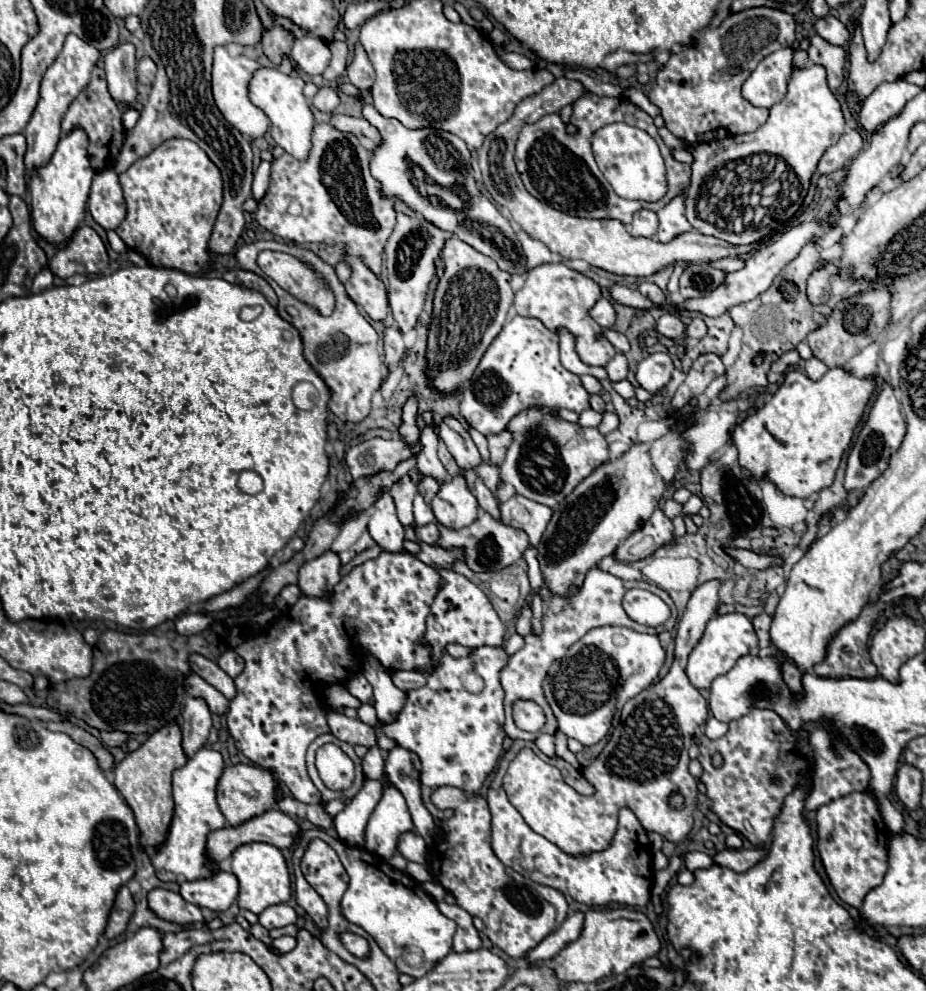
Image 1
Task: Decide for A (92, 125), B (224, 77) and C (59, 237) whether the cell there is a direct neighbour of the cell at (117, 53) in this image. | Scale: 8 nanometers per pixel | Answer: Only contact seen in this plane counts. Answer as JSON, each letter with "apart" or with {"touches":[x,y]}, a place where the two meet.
{"A":{"touches":[107,85]},"B":"apart","C":"apart"}

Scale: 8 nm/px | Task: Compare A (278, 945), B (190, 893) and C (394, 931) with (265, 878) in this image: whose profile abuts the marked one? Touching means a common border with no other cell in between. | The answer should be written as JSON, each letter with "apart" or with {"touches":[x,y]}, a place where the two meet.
{"A":"apart","B":{"touches":[238,883]},"C":{"touches":[292,880]}}

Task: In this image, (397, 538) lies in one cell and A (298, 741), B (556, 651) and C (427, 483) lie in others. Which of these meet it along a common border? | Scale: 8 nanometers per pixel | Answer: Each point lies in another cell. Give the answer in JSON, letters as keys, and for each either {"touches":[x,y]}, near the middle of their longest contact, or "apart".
{"A":{"touches":[393,552]},"B":"apart","C":"apart"}

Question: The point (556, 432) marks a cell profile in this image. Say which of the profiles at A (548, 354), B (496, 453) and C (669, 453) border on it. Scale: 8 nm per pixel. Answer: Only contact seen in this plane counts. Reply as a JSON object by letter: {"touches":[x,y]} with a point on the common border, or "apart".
{"A":{"touches":[525,409]},"B":{"touches":[508,448]},"C":{"touches":[582,480]}}

